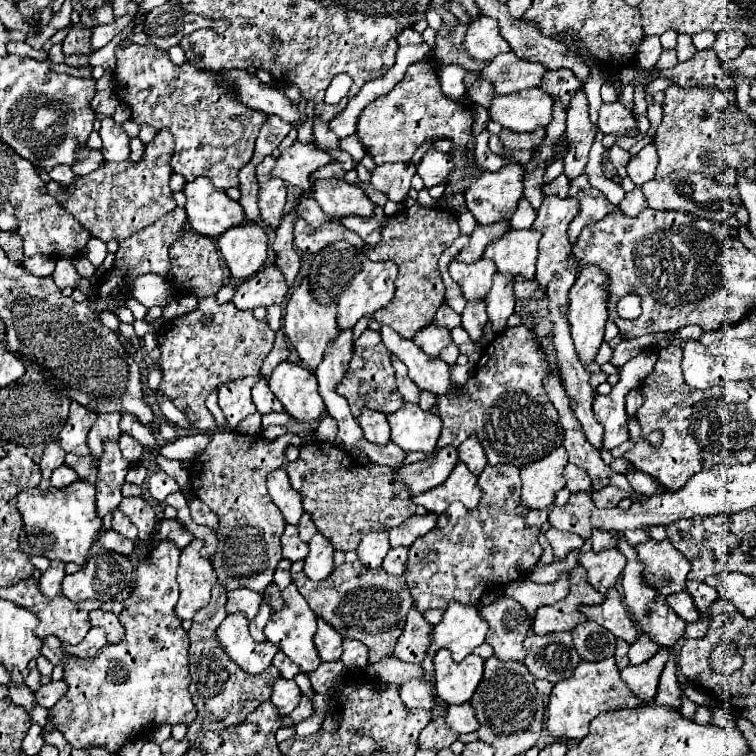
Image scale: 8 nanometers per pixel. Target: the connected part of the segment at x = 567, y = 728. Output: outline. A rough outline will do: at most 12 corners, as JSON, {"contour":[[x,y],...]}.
{"contour":[[615,657],[551,691],[547,731],[581,741],[599,713],[639,707]]}

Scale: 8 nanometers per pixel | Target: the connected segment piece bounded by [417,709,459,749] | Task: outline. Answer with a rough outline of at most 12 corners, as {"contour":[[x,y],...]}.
{"contour":[[437,715],[419,735],[417,749],[449,747],[459,735]]}

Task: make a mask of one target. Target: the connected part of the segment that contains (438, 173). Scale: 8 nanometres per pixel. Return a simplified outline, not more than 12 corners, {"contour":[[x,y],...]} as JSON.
{"contour":[[427,153],[417,166],[425,187],[445,183],[447,153]]}

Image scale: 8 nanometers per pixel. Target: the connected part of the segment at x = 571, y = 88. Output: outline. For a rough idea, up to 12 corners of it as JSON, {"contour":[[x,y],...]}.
{"contour":[[571,69],[547,71],[539,89],[567,109],[583,83]]}

